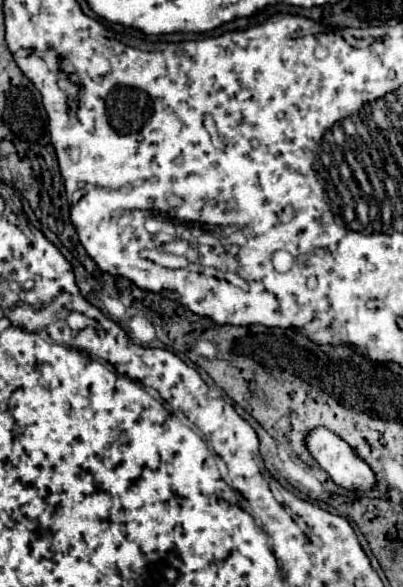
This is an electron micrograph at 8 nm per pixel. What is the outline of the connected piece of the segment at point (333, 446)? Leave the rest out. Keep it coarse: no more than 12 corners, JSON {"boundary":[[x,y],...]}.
{"boundary":[[326,427],[306,435],[308,451],[332,481],[370,489],[374,473]]}

